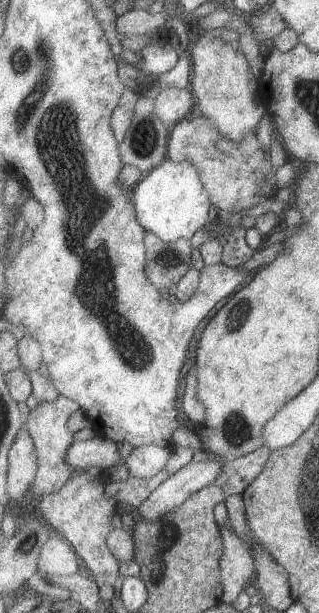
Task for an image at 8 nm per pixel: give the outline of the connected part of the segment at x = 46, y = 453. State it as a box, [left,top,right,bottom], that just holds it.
[27,396,82,502]

